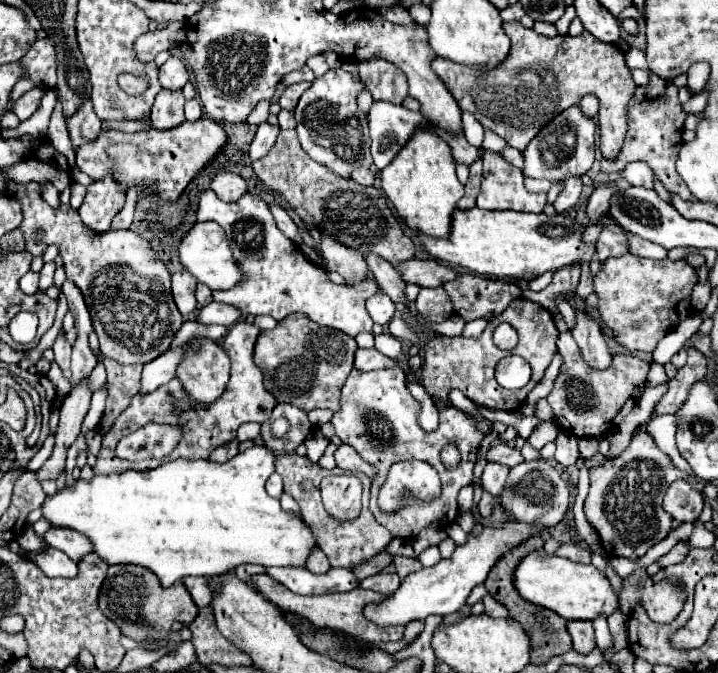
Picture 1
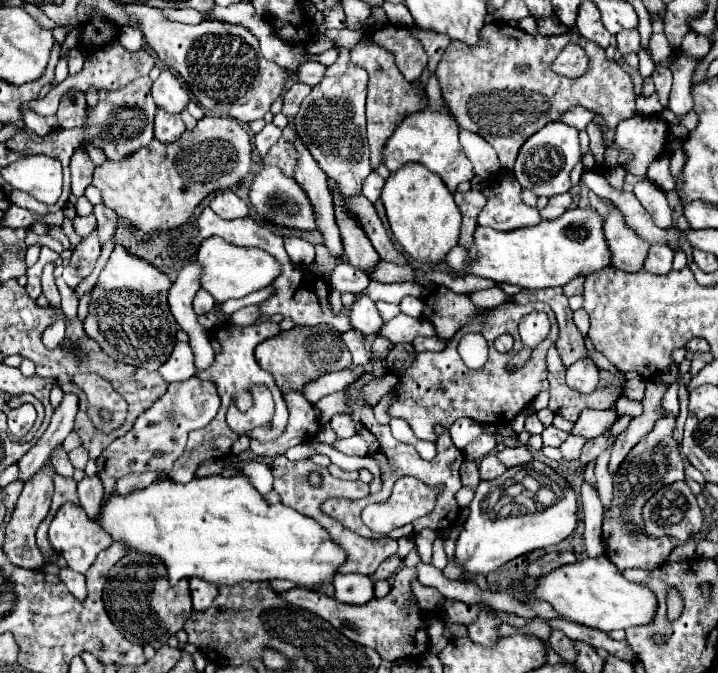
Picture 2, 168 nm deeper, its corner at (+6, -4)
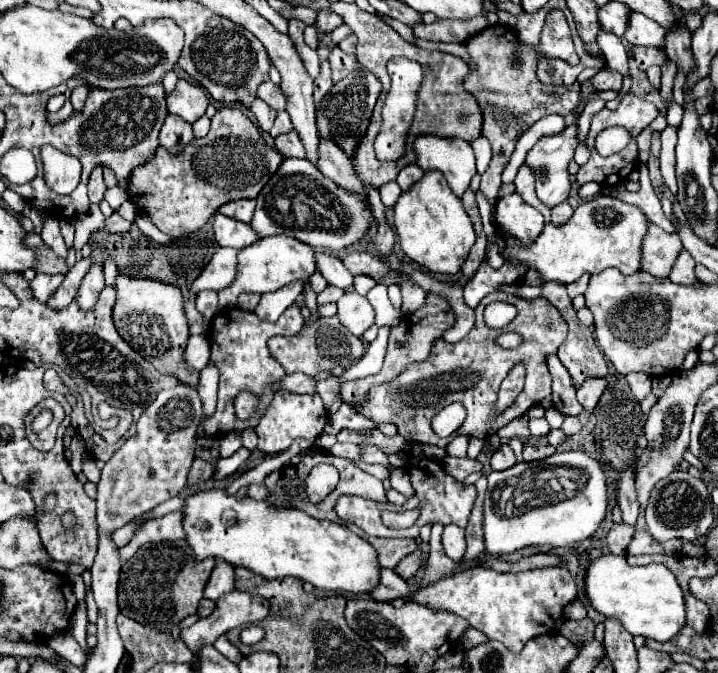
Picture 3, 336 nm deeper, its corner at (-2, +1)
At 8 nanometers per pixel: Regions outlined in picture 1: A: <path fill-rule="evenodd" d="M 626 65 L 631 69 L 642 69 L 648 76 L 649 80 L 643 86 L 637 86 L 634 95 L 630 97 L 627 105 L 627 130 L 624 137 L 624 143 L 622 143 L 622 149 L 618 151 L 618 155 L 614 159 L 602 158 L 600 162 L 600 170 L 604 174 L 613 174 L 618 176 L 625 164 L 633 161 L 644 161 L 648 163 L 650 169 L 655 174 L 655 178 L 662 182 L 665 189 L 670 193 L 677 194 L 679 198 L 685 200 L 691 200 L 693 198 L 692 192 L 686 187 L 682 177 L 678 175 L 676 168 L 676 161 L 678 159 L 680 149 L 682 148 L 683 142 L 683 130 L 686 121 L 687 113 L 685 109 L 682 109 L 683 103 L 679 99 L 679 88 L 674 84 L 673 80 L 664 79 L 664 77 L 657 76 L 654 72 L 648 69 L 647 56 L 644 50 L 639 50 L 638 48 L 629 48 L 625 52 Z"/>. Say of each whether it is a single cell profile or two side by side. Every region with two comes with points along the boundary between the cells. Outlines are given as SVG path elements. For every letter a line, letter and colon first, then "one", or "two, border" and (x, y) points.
A: one

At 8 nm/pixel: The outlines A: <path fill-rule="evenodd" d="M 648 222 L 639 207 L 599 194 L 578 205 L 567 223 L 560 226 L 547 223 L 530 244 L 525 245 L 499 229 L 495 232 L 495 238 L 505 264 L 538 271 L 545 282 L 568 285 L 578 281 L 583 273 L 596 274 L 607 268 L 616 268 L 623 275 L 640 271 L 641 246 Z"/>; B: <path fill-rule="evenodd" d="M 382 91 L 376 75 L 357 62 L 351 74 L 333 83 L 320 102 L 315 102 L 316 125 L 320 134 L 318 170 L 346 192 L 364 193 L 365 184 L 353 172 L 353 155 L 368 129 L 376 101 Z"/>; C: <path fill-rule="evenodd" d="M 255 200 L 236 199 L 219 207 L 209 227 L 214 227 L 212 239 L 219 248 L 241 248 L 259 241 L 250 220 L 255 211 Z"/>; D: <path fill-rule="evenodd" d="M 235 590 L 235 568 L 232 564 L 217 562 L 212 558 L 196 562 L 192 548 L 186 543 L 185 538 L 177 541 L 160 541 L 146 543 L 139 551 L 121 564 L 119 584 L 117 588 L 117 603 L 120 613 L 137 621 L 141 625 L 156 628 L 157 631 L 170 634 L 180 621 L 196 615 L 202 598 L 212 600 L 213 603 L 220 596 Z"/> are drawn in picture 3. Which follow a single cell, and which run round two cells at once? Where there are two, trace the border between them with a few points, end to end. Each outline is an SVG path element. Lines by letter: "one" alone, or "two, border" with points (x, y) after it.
A: one
B: two, border (320, 139), (332, 139), (352, 160)
C: two, border (218, 212), (233, 218), (248, 224)
D: two, border (216, 561), (204, 585), (202, 591), (204, 597)

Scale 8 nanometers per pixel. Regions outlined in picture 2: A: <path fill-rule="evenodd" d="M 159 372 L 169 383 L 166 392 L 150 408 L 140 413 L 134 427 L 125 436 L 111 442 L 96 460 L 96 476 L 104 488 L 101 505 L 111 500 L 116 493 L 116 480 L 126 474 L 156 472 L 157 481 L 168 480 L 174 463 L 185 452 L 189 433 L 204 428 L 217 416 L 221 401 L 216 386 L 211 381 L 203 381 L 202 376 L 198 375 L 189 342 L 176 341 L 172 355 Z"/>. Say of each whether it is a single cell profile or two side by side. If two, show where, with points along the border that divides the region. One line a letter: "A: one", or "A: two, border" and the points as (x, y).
A: two, border (198, 375), (183, 380), (169, 383)

